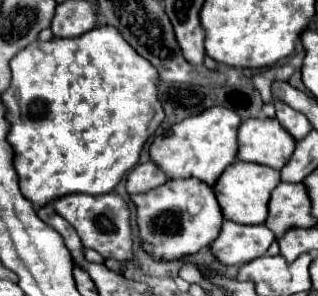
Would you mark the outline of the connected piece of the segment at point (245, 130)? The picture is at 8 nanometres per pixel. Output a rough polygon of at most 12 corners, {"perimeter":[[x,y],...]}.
{"perimeter":[[276,118],[238,130],[238,160],[280,170],[296,140]]}

